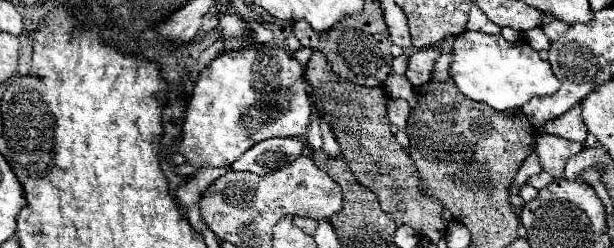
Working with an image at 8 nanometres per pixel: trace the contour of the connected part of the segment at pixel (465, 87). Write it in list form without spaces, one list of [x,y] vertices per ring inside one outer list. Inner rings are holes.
[[[465,31],[453,43],[453,63],[449,75],[461,93],[473,101],[483,101],[497,111],[519,109],[533,97],[547,97],[559,91],[561,81],[555,77],[549,61],[543,61],[527,41],[509,43],[501,35]]]

